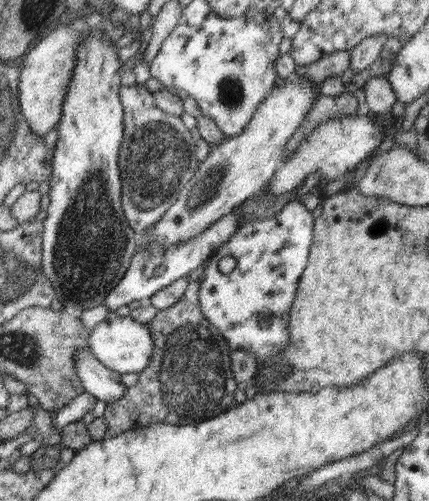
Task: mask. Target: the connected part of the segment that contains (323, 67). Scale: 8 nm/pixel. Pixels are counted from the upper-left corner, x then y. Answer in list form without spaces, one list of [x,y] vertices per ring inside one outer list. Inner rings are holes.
[[[337,51],[313,63],[297,66],[296,75],[301,76],[304,80],[309,80],[316,87],[316,92],[319,95],[319,85],[322,81],[328,77],[341,77],[349,67],[350,52]]]

